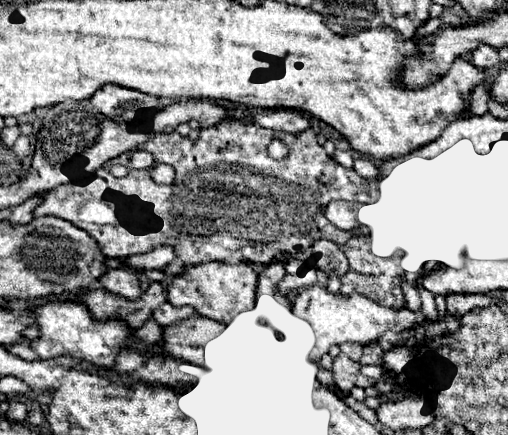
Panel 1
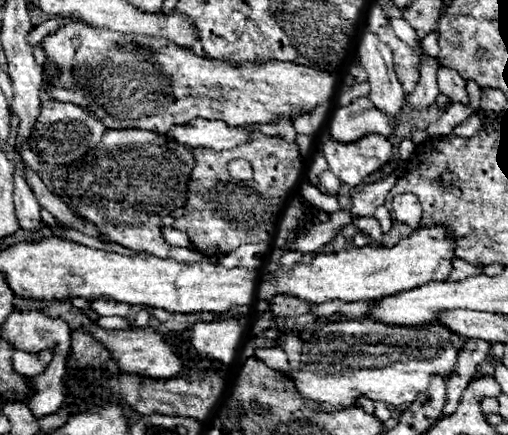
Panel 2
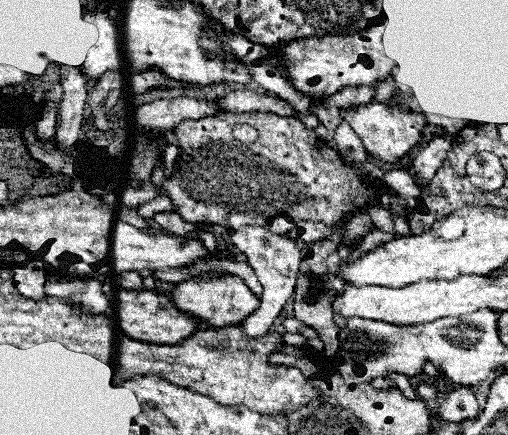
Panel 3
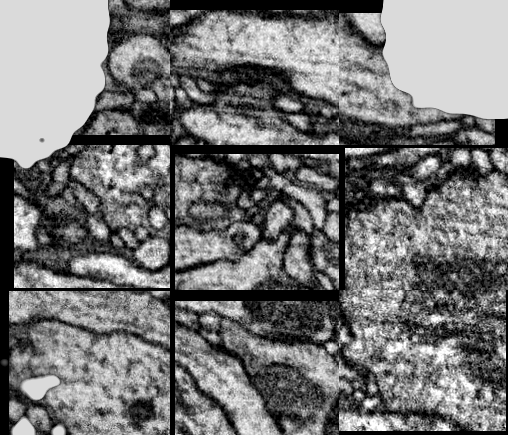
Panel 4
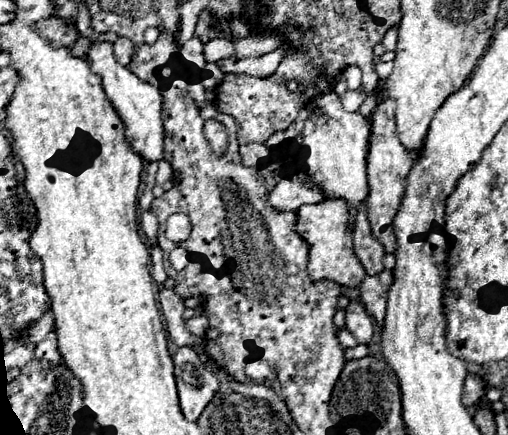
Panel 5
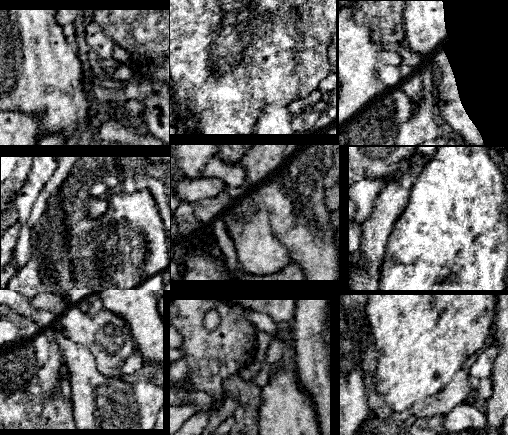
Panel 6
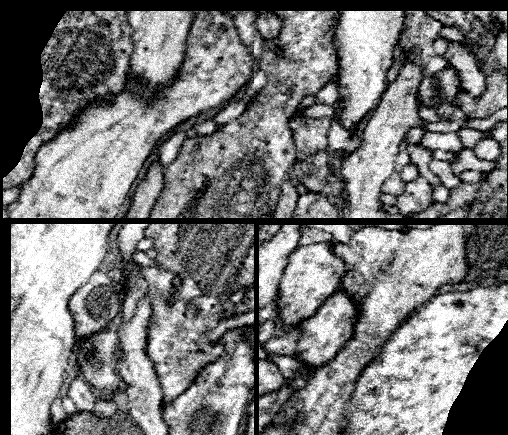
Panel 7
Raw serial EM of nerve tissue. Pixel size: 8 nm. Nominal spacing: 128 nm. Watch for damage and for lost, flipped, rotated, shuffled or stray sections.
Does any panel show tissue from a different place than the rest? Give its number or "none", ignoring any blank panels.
none

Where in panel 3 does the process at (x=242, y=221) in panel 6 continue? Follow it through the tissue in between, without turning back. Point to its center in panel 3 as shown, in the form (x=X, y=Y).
(x=223, y=301)

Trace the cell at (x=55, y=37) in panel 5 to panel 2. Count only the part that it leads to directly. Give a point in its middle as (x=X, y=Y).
(x=472, y=42)

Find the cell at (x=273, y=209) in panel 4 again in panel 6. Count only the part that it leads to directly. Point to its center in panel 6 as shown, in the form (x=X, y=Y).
(x=187, y=189)

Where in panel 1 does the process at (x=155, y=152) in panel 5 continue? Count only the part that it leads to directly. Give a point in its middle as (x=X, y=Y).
(x=485, y=135)

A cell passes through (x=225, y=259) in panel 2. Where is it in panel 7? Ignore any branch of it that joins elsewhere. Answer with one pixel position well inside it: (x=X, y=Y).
(x=314, y=212)

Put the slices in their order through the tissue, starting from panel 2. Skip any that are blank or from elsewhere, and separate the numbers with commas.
2, 3, 7, 1, 5, 4, 6

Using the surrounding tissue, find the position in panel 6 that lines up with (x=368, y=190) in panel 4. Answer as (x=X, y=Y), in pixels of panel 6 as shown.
(x=178, y=107)

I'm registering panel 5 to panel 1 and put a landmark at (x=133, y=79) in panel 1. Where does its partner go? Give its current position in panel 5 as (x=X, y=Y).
(x=170, y=389)

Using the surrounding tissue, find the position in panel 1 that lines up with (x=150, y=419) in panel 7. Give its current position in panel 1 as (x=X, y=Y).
(x=31, y=206)

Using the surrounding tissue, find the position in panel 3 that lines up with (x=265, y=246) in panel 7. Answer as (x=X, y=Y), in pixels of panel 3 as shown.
(x=223, y=232)

